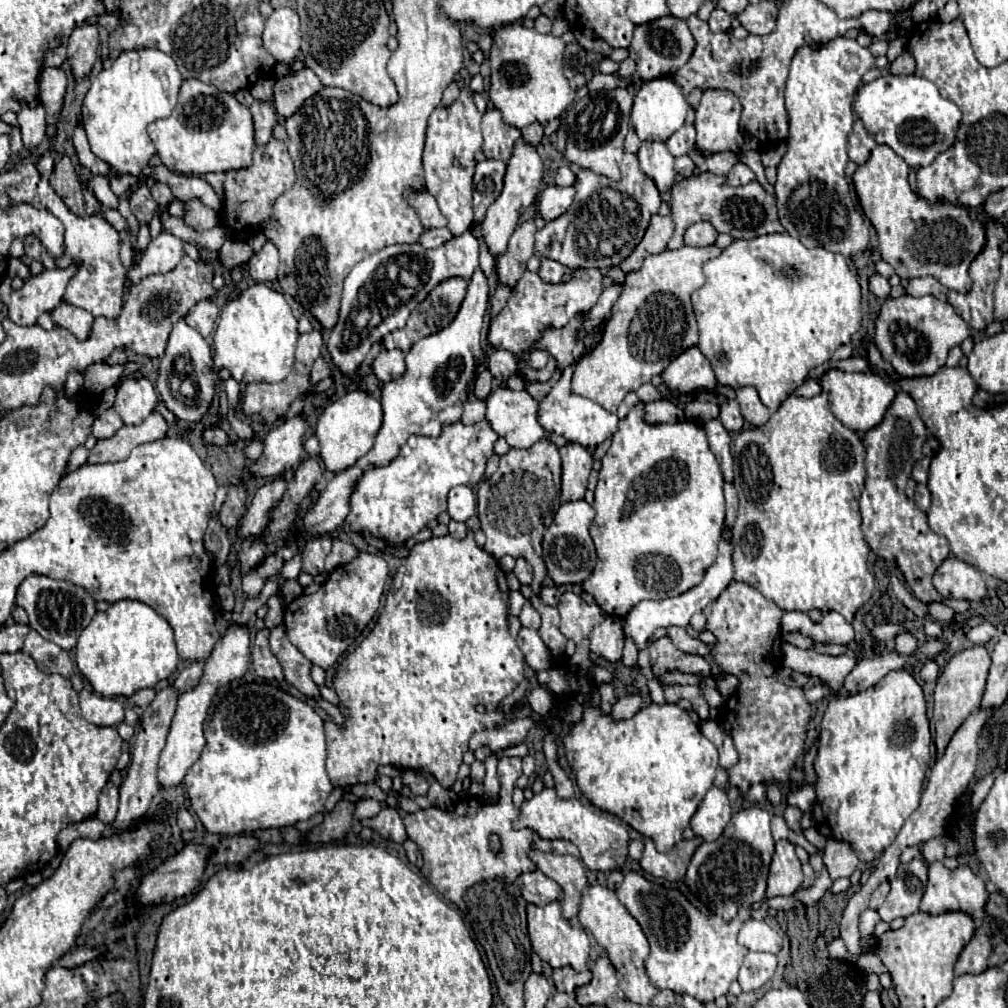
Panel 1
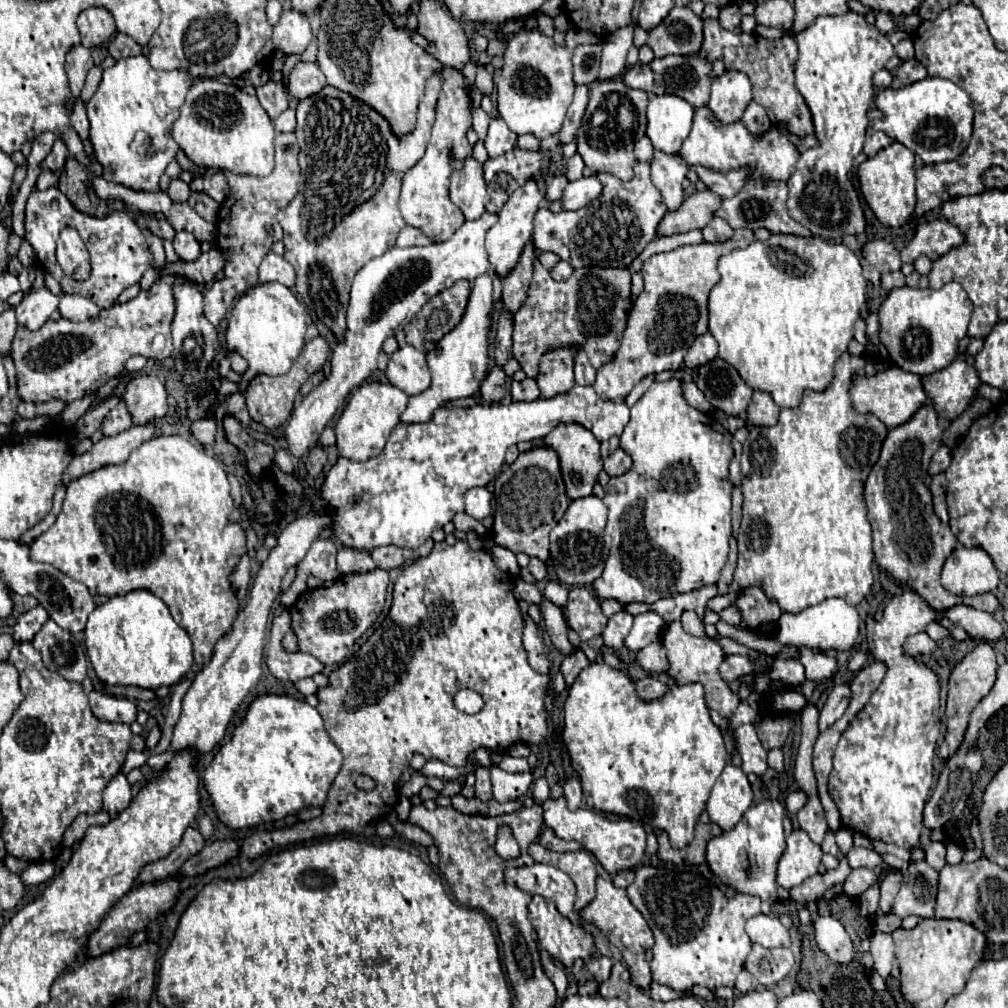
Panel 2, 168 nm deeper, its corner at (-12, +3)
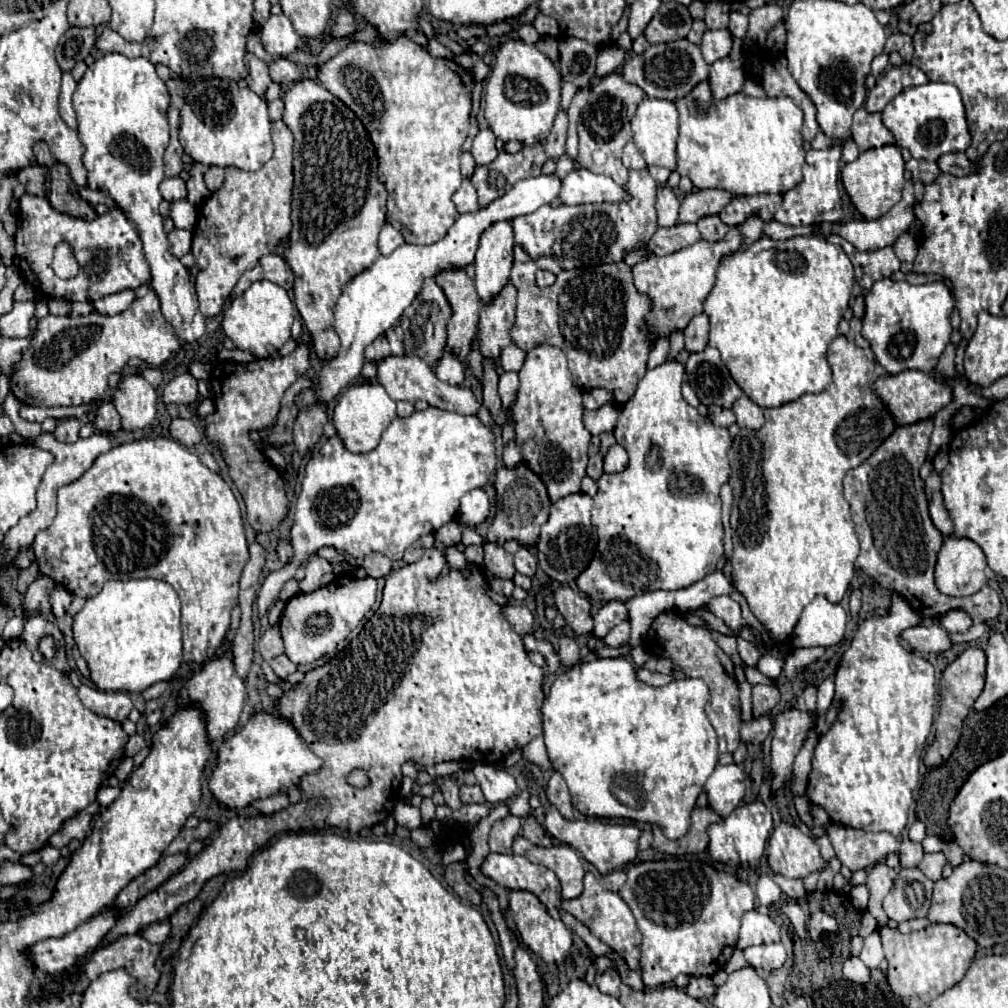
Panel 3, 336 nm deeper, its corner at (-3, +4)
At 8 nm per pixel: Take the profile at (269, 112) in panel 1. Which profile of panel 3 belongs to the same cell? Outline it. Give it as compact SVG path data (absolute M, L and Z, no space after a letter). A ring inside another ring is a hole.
M246 54L244 64L246 64L246 72L248 72L248 76L246 76L248 88L252 92L256 92L258 96L266 98L266 90L272 84L270 74L268 74L268 66L262 60L258 60L256 56L252 56L252 54Z

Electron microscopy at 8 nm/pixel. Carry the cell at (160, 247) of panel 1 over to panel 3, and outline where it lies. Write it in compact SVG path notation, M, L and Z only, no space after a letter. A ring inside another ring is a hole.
M174 228L174 230L168 234L168 242L170 242L170 252L172 252L176 258L182 258L184 254L188 254L188 252L190 252L192 232Z

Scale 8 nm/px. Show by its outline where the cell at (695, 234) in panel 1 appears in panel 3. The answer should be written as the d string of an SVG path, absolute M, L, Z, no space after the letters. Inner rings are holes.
M704 216L704 218L700 218L700 220L696 222L696 226L698 226L702 238L708 240L708 242L718 242L718 240L722 240L722 238L726 236L726 232L728 232L728 226L722 224L722 220L720 220L718 216Z

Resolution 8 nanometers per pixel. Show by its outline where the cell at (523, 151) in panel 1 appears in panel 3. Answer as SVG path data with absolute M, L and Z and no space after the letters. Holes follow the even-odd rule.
M512 220L494 222L480 236L476 252L476 290L482 302L492 300L508 282L512 268L512 248L514 248L514 228Z

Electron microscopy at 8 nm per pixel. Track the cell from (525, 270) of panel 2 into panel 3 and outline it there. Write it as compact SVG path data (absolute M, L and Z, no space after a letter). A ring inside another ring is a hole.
M506 284L498 296L494 296L480 310L478 322L478 342L482 356L498 358L502 348L510 344L510 328L514 324L514 308L516 308L518 290L514 284Z

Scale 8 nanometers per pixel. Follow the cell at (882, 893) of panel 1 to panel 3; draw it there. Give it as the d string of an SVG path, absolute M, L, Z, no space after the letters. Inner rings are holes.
M876 864L868 872L868 880L866 880L866 886L870 890L868 912L878 920L878 926L886 926L886 922L888 922L888 916L882 910L882 900L890 892L894 878L896 878L896 872L892 868L888 868L886 864Z

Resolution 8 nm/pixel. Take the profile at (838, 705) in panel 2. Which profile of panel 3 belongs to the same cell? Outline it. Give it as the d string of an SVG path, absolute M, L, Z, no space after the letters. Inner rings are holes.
M786 710L774 716L772 732L772 788L778 790L792 776L792 764L802 744L808 738L808 732L814 728L818 712Z

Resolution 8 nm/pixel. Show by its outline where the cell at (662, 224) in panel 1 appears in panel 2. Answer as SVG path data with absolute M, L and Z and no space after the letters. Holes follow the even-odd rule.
M705 189L703 193L693 193L683 201L683 209L679 209L679 213L667 213L663 217L657 235L673 235L691 229L703 229L715 217L715 211L721 207L721 201L723 199L709 189Z

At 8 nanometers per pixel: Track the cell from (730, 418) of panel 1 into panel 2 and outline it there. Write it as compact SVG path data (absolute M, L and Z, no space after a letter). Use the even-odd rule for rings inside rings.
M715 357L697 369L695 383L713 407L725 411L727 415L747 419L747 405L753 389L739 377L733 365L721 357Z

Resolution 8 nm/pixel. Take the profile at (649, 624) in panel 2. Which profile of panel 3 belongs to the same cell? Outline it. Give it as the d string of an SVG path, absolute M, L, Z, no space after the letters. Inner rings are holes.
M624 620L622 624L614 626L614 628L608 632L608 636L606 636L604 642L606 642L608 646L624 646L624 644L628 642L628 638L630 638L630 622Z

